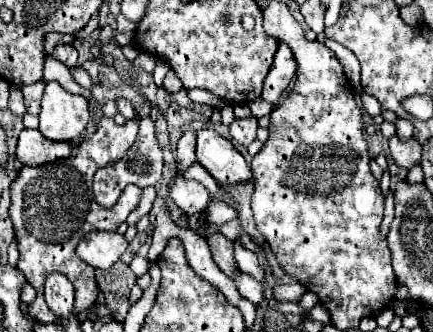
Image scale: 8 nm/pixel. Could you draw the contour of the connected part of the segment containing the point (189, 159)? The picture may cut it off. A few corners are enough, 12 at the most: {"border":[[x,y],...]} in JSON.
{"border":[[195,132],[177,142],[177,172],[195,162]]}

